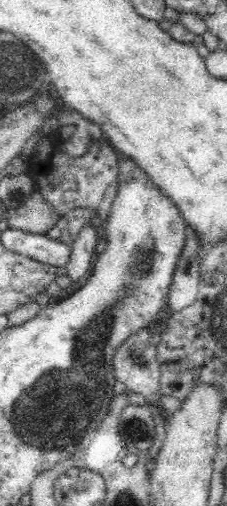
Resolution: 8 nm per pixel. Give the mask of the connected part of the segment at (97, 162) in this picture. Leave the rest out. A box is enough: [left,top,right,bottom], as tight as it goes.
[28,133,118,223]

